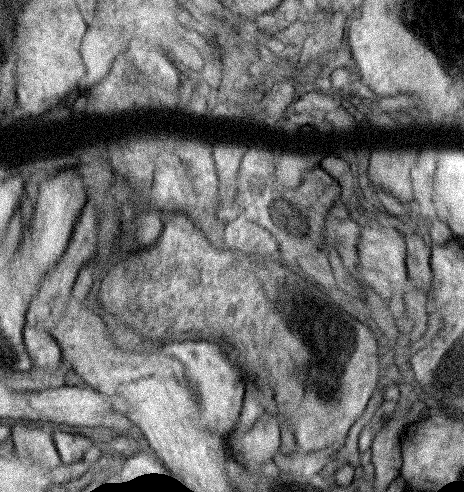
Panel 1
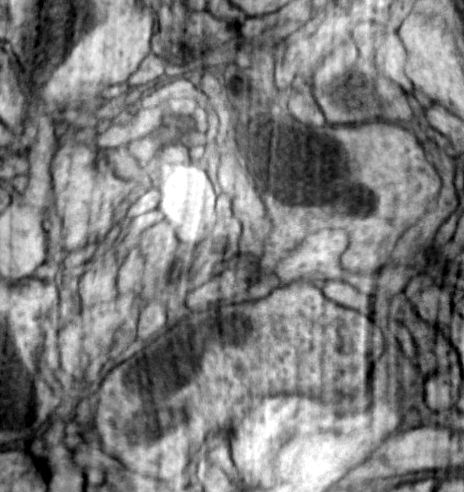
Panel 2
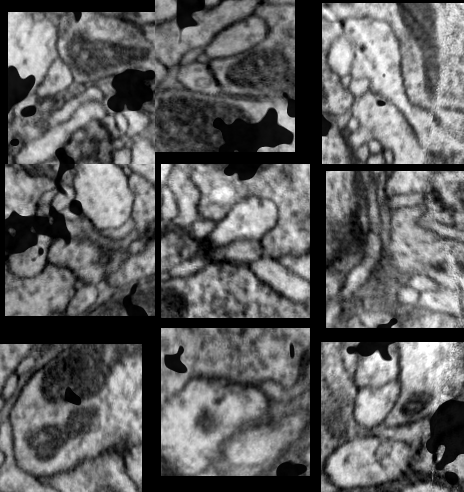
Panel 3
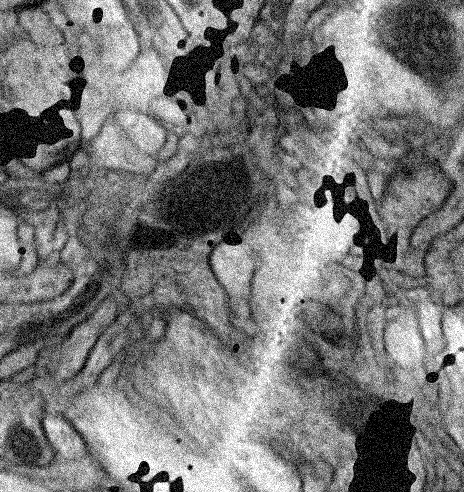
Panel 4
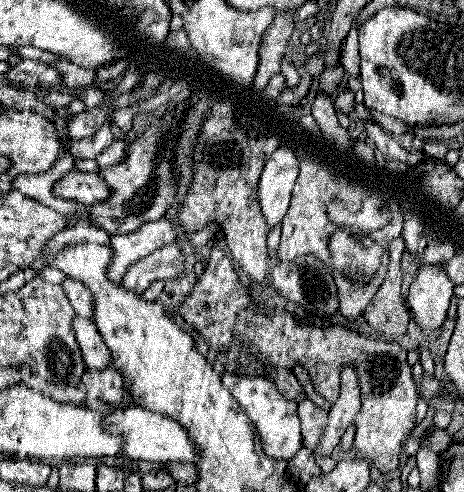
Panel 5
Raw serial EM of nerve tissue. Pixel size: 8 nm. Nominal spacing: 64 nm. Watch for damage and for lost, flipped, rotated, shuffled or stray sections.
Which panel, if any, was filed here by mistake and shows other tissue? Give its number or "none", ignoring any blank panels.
none

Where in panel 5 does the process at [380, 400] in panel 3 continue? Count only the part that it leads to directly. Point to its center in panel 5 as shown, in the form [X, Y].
[89, 338]

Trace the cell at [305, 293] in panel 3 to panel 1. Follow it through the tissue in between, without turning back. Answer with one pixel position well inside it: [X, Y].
[148, 230]

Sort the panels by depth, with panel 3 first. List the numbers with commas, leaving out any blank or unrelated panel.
3, 2, 1, 4, 5

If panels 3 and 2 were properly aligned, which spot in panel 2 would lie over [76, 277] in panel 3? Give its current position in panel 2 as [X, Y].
[145, 294]

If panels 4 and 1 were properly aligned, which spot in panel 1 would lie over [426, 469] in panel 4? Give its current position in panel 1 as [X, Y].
[371, 392]

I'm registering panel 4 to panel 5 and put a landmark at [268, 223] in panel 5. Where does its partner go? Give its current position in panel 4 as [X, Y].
[231, 298]

